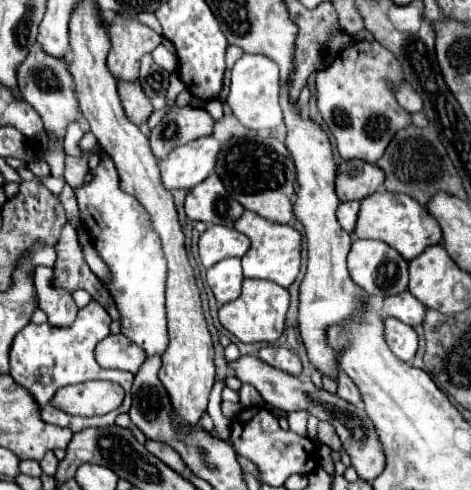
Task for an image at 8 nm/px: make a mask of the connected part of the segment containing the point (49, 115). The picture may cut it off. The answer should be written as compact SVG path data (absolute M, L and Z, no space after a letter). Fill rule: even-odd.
M34 43L30 47L30 53L24 59L24 63L20 63L20 67L16 67L16 79L18 79L22 99L28 101L44 119L44 129L52 131L54 135L64 137L66 125L70 121L78 121L78 117L80 117L76 93L72 87L74 81L68 71L68 63L50 57L48 53L44 53L44 49L38 43Z

